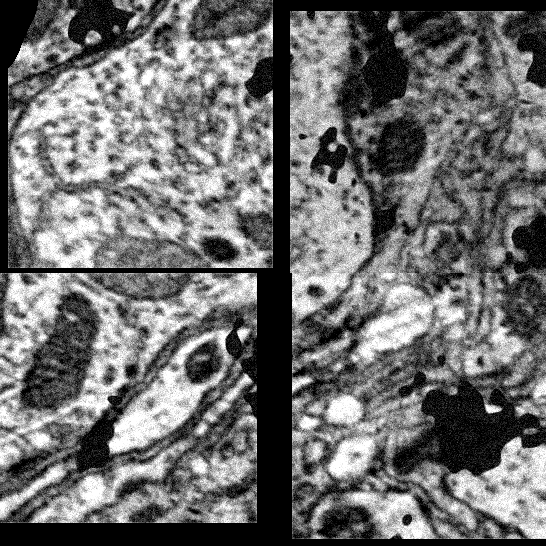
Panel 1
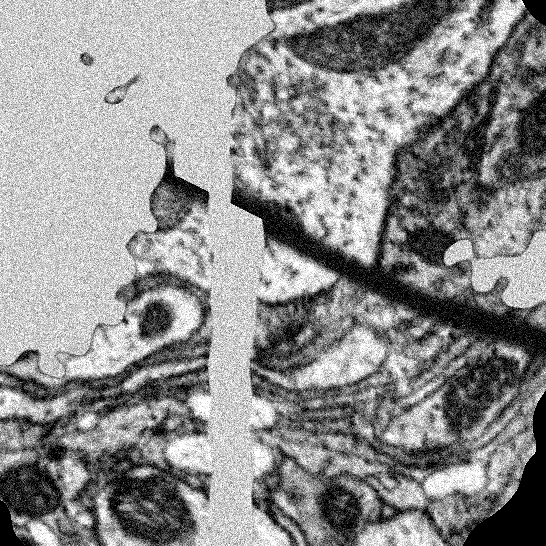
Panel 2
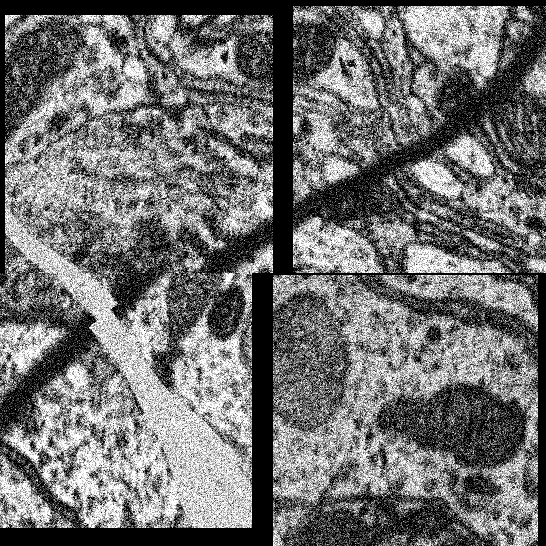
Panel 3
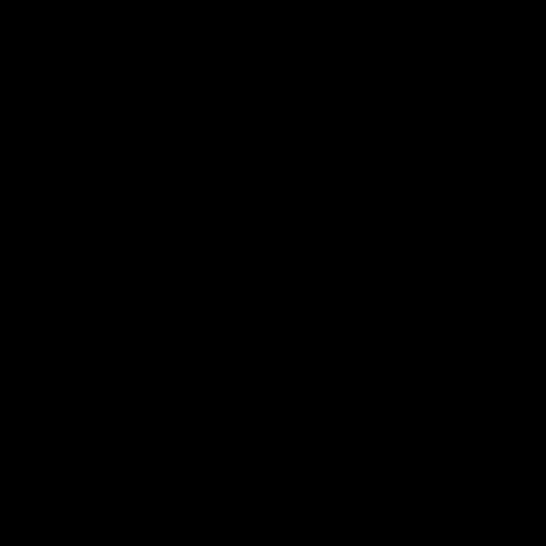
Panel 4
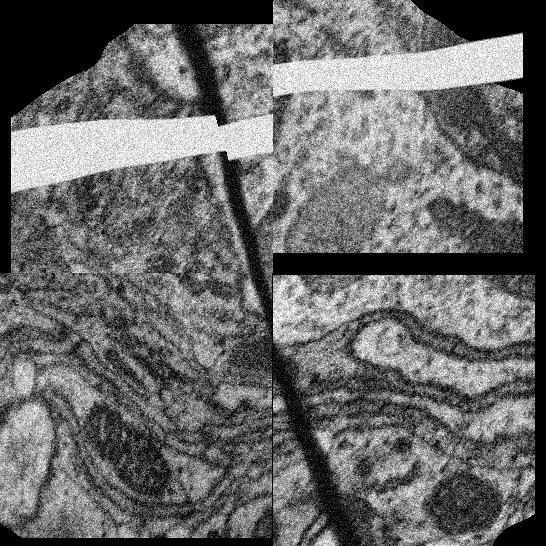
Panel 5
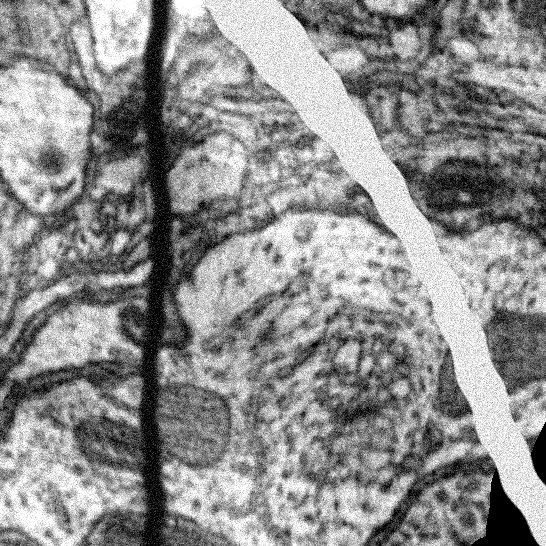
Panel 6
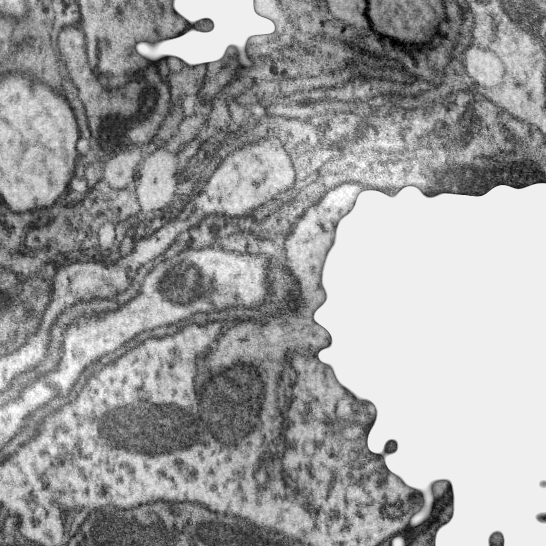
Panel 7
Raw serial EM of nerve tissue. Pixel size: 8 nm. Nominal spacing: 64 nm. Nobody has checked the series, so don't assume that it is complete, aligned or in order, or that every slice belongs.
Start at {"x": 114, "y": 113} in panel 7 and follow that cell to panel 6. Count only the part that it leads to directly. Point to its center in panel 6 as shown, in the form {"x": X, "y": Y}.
{"x": 133, "y": 107}

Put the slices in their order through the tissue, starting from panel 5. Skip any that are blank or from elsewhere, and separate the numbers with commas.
5, 3, 2, 1, 6, 7

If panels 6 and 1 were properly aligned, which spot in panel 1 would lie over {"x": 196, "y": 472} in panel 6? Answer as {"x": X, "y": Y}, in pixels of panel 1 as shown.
{"x": 89, "y": 260}

